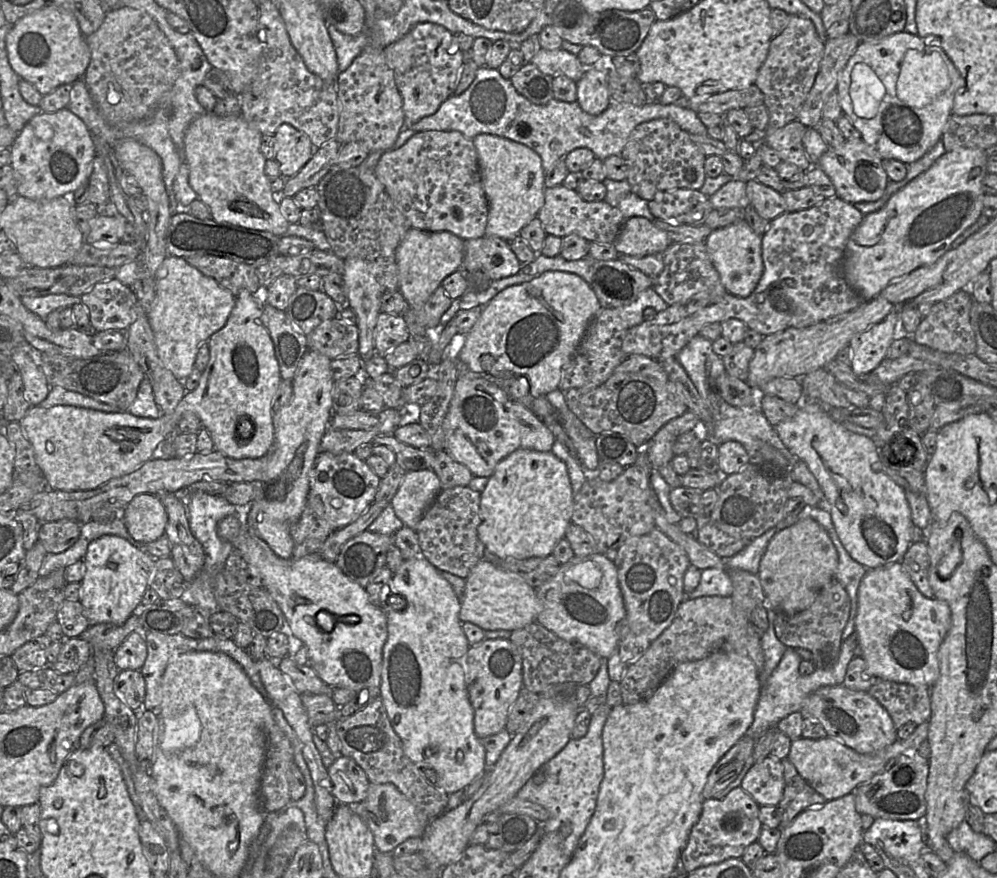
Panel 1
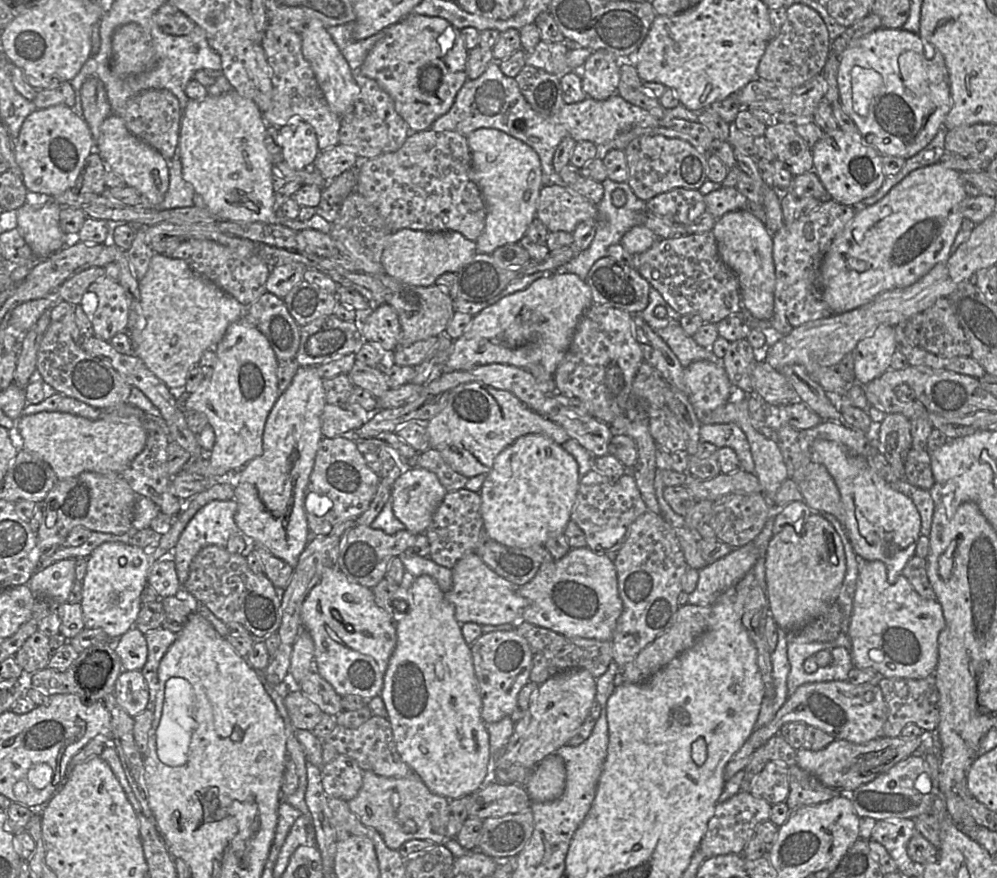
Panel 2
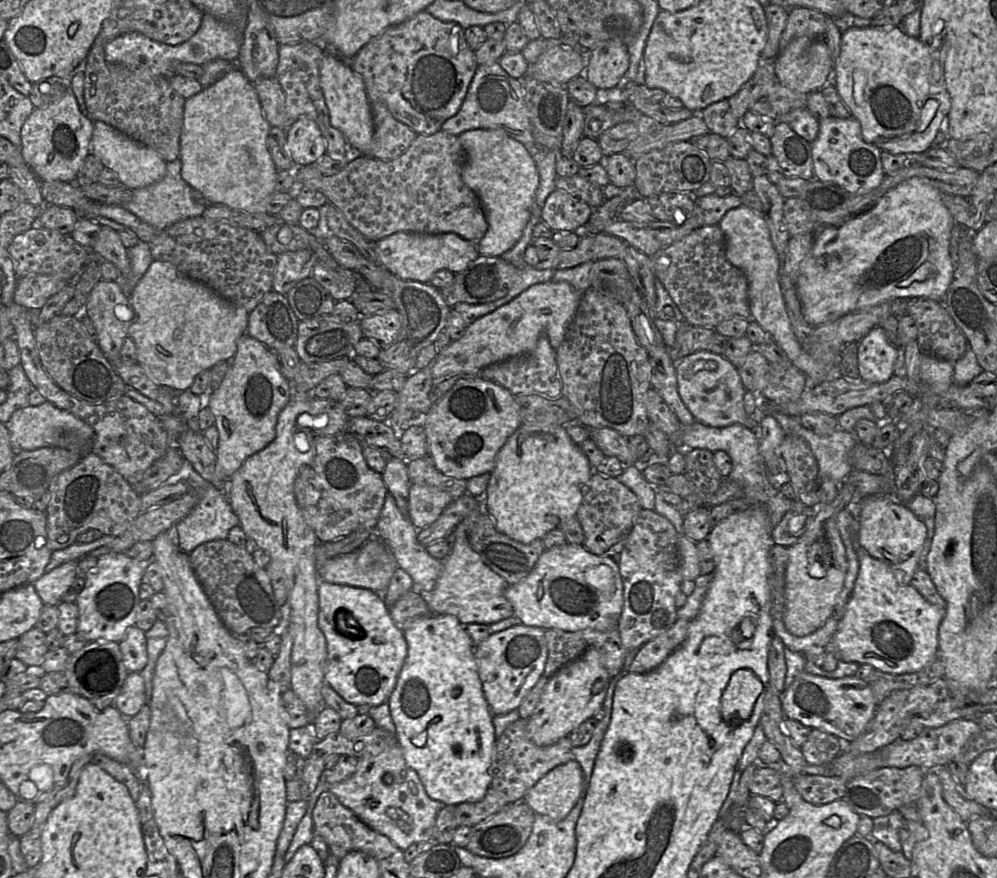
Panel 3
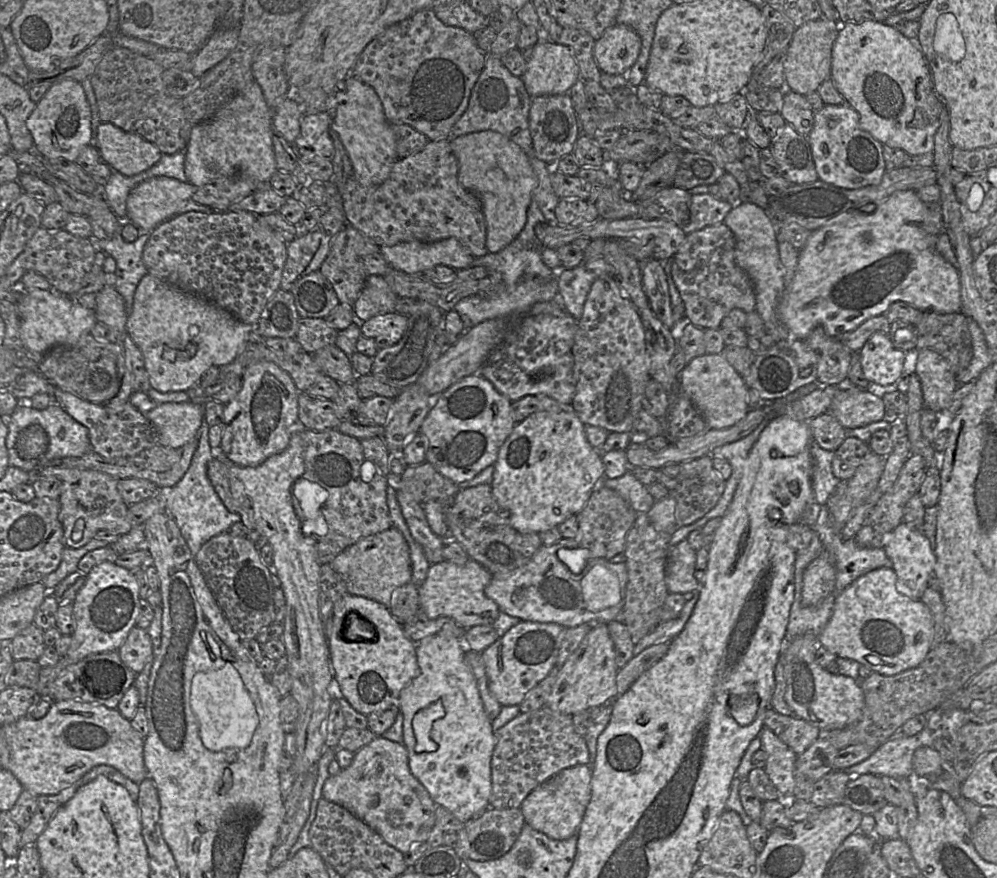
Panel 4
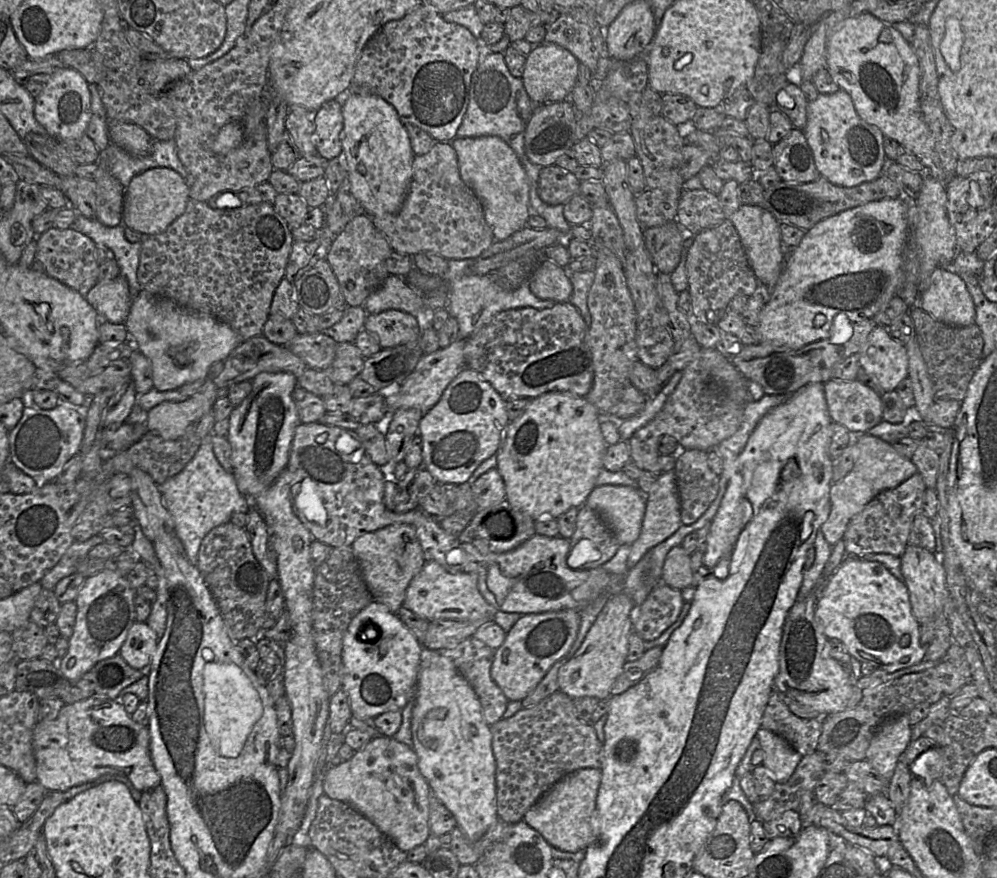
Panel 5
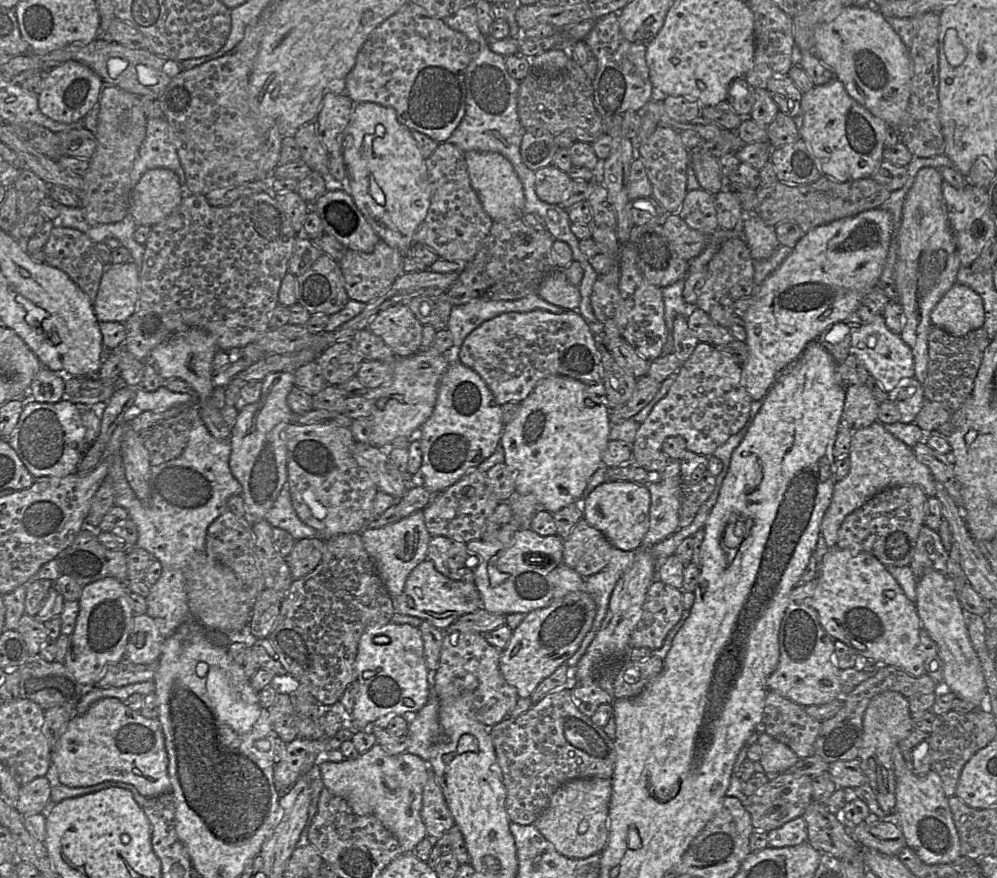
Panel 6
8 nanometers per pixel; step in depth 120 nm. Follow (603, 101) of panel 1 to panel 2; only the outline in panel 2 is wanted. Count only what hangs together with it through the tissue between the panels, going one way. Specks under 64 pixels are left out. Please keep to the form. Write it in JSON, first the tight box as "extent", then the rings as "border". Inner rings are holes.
{"extent":[579,50,621,100],"border":[[[605,50],[592,51],[579,71],[587,97],[606,100],[616,93],[621,60]]]}

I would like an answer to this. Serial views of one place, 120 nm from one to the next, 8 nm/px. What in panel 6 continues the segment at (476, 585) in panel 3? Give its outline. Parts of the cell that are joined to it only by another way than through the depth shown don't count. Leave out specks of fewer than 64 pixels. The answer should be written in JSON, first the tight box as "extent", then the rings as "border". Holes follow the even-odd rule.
{"extent":[393,559,482,630],"border":[[[430,559],[419,563],[407,577],[403,592],[393,599],[394,612],[427,620],[446,630],[459,617],[482,607],[480,593],[474,583],[453,580],[440,573]]]}

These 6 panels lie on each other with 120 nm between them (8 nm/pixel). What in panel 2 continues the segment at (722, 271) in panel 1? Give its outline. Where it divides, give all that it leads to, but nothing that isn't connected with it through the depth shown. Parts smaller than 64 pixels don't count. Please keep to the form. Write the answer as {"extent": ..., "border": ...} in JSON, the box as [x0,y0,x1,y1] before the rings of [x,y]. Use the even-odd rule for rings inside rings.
{"extent":[712,209,776,320],"border":[[[744,209],[723,215],[716,221],[712,232],[722,261],[738,277],[743,310],[759,320],[771,319],[774,314],[776,281],[773,235],[763,222]]]}

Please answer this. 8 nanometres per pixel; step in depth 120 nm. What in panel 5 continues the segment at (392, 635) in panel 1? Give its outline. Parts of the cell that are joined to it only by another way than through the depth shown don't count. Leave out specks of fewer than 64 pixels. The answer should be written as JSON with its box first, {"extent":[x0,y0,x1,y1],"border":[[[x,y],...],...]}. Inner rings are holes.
{"extent":[411,649,499,841],"border":[[[423,649],[421,653],[411,733],[419,771],[431,792],[451,812],[465,836],[477,841],[499,819],[491,726],[484,719],[473,687],[440,651]]]}

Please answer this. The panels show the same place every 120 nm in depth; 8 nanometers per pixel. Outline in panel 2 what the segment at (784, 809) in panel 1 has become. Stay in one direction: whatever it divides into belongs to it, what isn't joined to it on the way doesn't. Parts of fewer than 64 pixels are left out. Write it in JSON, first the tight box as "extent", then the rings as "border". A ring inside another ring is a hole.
{"extent":[785,765,841,813],"border":[[[797,765],[788,767],[788,776],[789,794],[785,803],[790,813],[803,806],[827,802],[841,794],[839,790],[825,786]]]}

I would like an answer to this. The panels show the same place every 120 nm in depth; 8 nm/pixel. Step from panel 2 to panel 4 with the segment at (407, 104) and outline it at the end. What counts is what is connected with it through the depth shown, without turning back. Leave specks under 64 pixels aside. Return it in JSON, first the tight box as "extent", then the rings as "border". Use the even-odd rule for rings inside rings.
{"extent":[351,9,487,141],"border":[[[424,9],[370,41],[351,75],[375,90],[391,124],[410,125],[428,140],[439,141],[451,139],[451,129],[466,110],[486,59],[487,53],[478,47],[471,33],[445,25],[433,9]]]}

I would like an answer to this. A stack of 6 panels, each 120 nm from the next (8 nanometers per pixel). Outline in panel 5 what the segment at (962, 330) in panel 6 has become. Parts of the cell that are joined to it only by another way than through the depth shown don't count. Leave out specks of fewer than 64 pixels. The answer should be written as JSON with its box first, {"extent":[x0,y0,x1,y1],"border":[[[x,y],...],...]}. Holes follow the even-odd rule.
{"extent":[918,268,975,326],"border":[[[937,268],[928,285],[920,292],[918,306],[935,319],[952,326],[969,326],[975,322],[975,305],[963,279],[946,268]]]}

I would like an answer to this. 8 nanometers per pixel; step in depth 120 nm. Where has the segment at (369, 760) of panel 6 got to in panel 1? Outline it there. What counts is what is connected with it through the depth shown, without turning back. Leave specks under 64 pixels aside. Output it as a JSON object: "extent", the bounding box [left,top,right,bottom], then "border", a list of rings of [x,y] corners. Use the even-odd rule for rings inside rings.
{"extent":[349,783,431,853],"border":[[[370,783],[366,798],[349,806],[353,806],[354,812],[368,826],[374,837],[375,849],[382,853],[392,853],[400,843],[410,837],[421,838],[431,822],[392,783]]]}

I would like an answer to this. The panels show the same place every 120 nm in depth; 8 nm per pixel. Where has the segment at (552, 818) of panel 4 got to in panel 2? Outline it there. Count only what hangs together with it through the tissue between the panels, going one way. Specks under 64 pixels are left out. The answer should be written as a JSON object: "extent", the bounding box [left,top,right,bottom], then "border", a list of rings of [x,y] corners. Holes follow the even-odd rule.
{"extent":[525,753,566,802],"border":[[[556,753],[548,755],[534,768],[525,790],[532,802],[550,802],[562,796],[566,788],[566,767]]]}

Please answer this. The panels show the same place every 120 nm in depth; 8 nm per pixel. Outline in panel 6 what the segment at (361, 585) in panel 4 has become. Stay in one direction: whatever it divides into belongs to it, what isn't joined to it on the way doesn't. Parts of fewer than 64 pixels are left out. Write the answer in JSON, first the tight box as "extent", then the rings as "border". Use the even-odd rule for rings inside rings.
{"extent":[361,511,431,599],"border":[[[417,511],[380,528],[367,527],[361,531],[363,545],[374,561],[378,574],[392,599],[403,592],[411,571],[419,563],[428,559],[427,553],[431,537],[425,525],[423,511]]]}

